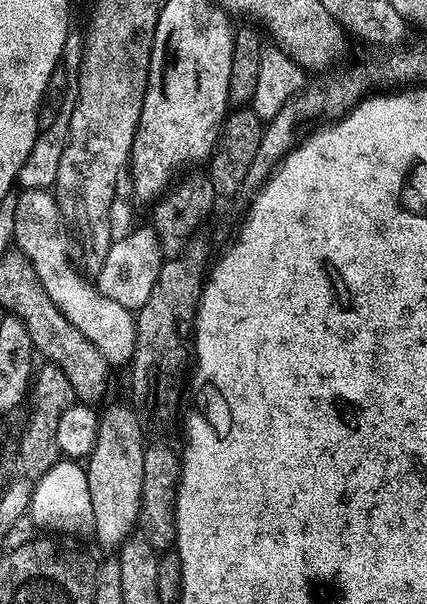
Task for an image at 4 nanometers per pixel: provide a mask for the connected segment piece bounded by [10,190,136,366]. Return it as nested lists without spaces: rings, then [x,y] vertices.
[[[48,190],[21,191],[19,195],[16,205],[12,208],[12,229],[10,229],[15,247],[28,259],[30,266],[34,268],[34,274],[38,274],[38,282],[42,282],[42,290],[50,298],[50,302],[54,302],[54,306],[64,315],[66,322],[77,328],[103,354],[109,365],[116,366],[122,363],[125,365],[131,361],[134,354],[136,321],[133,313],[126,306],[118,306],[114,298],[106,298],[106,294],[99,292],[95,283],[81,271],[78,264],[76,269],[76,264],[72,261],[74,236],[64,222],[64,216],[60,213],[55,195]]]

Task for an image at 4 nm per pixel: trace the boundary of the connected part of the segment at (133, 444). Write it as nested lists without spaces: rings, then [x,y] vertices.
[[[127,403],[110,405],[105,412],[101,411],[99,413],[99,418],[98,438],[94,442],[94,450],[86,458],[86,471],[88,474],[88,485],[90,486],[90,506],[94,506],[94,518],[96,519],[94,536],[95,539],[100,539],[101,542],[108,547],[108,550],[112,550],[124,543],[124,541],[133,533],[131,532],[132,527],[135,529],[140,519],[140,498],[142,496],[142,462],[144,461],[144,450],[146,447],[146,439],[144,440],[146,429],[139,425],[139,420],[136,417],[135,410]]]

